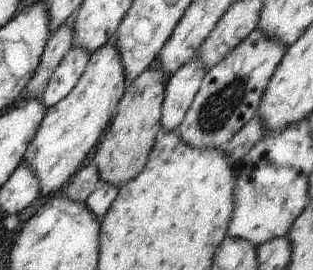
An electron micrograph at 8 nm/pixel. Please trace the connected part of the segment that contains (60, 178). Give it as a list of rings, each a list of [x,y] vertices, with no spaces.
[[[112,40],[90,56],[74,89],[62,101],[47,109],[23,153],[23,163],[38,180],[40,197],[58,191],[89,161],[88,153],[96,147],[98,139],[107,130],[127,86],[121,57]]]

